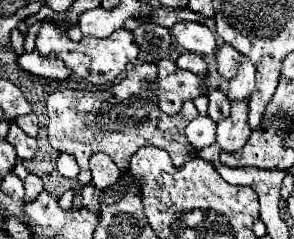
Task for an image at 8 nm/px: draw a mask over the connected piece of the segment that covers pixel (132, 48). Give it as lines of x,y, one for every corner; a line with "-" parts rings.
42,23
40,35
36,37
36,49
42,55
56,53
78,77
84,77
86,81
94,85
110,83
114,81
136,57
138,57
138,45
134,41
134,35
126,29
118,29
106,39
96,39
96,37
84,37
82,41
70,41
66,33
60,33
54,23

